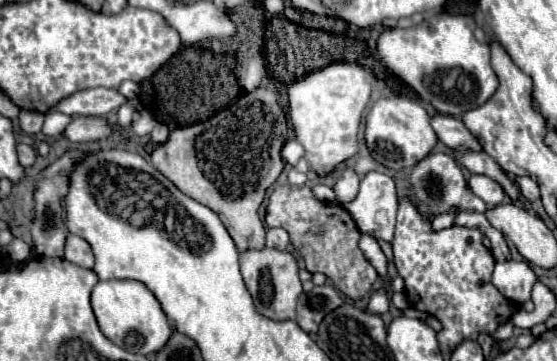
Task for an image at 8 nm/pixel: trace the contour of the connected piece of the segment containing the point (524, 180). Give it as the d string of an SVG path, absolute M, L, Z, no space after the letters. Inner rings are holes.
M517 177L517 183L519 183L519 189L521 189L521 195L527 199L527 201L537 201L541 199L539 195L539 187L533 179L529 177Z

